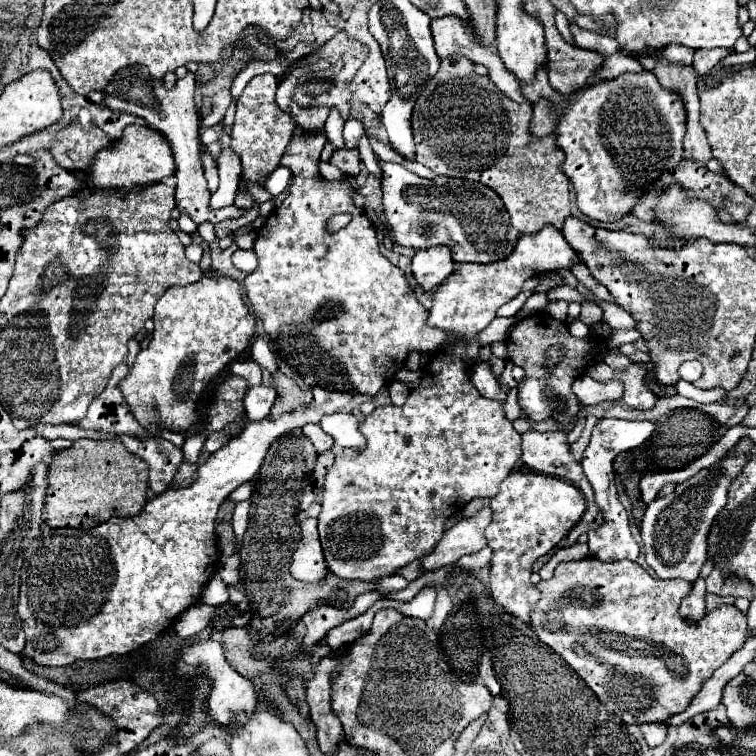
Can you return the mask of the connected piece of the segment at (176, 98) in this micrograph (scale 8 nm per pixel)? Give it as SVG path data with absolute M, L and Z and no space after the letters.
M125 67L125 71L117 71L117 75L109 81L109 87L103 91L105 103L113 111L123 113L135 113L143 117L151 129L165 135L165 141L169 143L175 159L175 203L177 209L185 215L189 215L197 225L203 221L219 223L227 219L236 219L244 215L245 210L237 208L234 204L217 210L209 207L211 191L207 187L207 179L203 175L203 163L199 157L199 119L193 107L193 89L195 89L195 75L185 75L183 79L177 79L175 89L169 91L163 83L163 79L149 77L149 71L145 67Z

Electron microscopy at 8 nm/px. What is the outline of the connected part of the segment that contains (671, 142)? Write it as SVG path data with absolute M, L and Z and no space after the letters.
M537 71L537 79L533 79L533 83L521 83L521 93L531 103L539 103L541 99L549 101L551 109L559 113L559 123L555 125L555 145L565 153L561 169L575 187L579 211L589 219L615 223L629 215L641 201L643 191L665 171L673 171L683 159L683 135L687 131L685 105L681 103L681 97L675 95L675 91L665 91L665 87L661 87L653 71L623 73L615 79L581 87L573 91L573 95L557 95L557 91L549 87L547 71Z

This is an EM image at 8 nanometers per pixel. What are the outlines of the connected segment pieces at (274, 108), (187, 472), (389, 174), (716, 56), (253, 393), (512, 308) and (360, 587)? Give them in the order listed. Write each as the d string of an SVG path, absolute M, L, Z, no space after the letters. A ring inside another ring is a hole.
M271 73L255 75L247 83L247 87L243 89L237 101L237 113L235 113L231 139L233 139L235 153L243 161L243 173L241 173L243 183L257 183L265 187L265 177L271 175L279 167L281 155L285 153L285 147L289 145L293 131L297 127L297 123L293 123L293 117L279 109L275 101L275 89L277 89L275 75Z
M181 461L181 465L177 467L177 473L173 477L173 487L187 487L189 483L193 483L193 479L197 479L197 463L189 463L189 461Z
M379 161L379 165L383 171L381 189L383 189L385 225L395 243L411 249L429 249L435 245L447 245L457 263L493 263L507 259L513 253L513 247L519 239L519 231L511 227L509 213L493 189L489 191L489 187L481 183L453 179L453 177L437 177L435 181L423 179L399 163Z
M701 49L701 51L695 51L695 59L693 59L693 71L697 77L701 75L707 75L723 57L731 55L733 51L731 49Z
M255 385L245 395L245 411L251 421L265 419L271 413L275 401L275 387L267 385Z
M533 292L527 293L519 293L515 298L511 301L507 302L505 305L501 306L496 315L498 317L511 317L515 316L517 312L522 308L526 300L533 294Z
M297 429L291 433L281 435L265 455L265 461L259 469L257 487L251 497L251 513L249 513L249 527L241 541L241 567L239 567L239 581L243 585L243 593L251 605L253 619L257 625L263 625L259 633L255 633L251 627L231 627L225 633L215 631L213 637L221 643L227 661L245 677L259 675L261 671L267 671L271 667L271 661L249 661L251 649L263 641L267 635L279 635L275 629L275 621L293 621L301 619L311 607L317 605L317 601L327 599L337 609L349 609L359 593L373 591L373 583L363 581L343 581L339 577L325 577L321 583L305 583L295 581L291 577L291 559L293 551L297 549L297 543L301 541L301 529L297 521L301 493L307 485L309 475L313 473L317 461L317 451L313 443ZM265 585L265 587L263 587ZM335 591L345 591L347 597L343 603L335 603Z

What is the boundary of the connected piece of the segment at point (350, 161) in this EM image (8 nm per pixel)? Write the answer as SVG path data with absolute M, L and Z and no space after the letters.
M337 149L333 153L333 157L331 157L331 163L337 165L349 177L359 175L361 159L359 159L359 151L357 149Z

